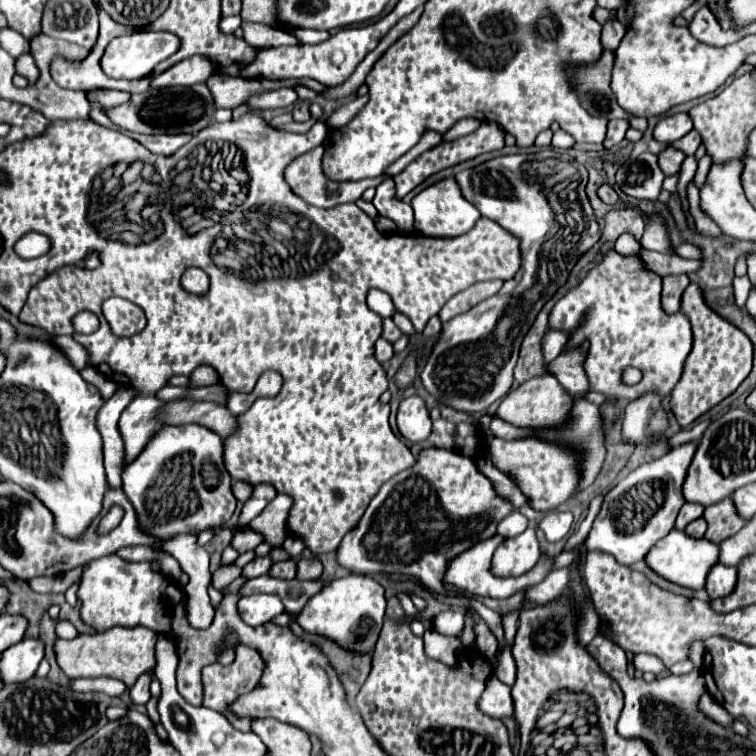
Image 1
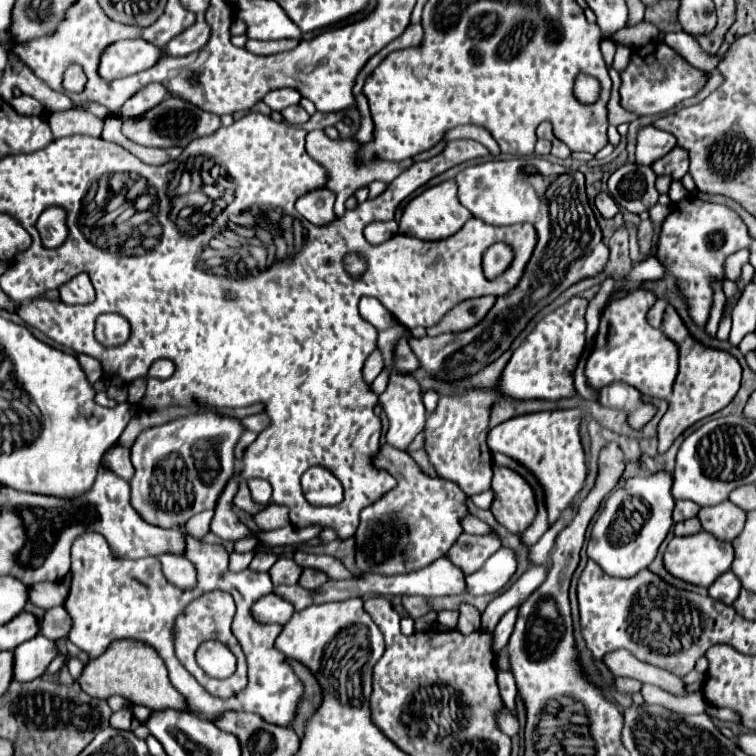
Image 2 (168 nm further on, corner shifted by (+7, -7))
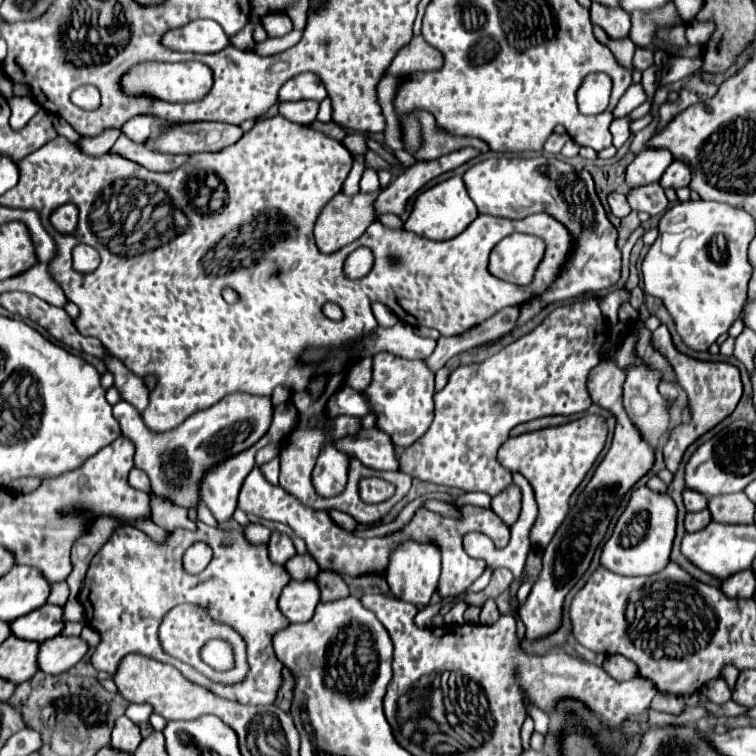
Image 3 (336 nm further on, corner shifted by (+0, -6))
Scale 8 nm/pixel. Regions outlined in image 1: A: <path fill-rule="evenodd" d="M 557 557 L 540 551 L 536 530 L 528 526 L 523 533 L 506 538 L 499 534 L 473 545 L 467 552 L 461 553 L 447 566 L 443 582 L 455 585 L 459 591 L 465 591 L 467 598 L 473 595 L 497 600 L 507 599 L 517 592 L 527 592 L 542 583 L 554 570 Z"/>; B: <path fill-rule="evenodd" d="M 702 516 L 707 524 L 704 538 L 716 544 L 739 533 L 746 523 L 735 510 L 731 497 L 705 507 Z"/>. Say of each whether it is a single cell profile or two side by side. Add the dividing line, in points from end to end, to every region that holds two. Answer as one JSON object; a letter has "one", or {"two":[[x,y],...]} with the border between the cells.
{"A":{"two":[[506,538],[491,558],[491,569],[500,576],[517,576],[525,572],[542,552]]},"B":"one"}

